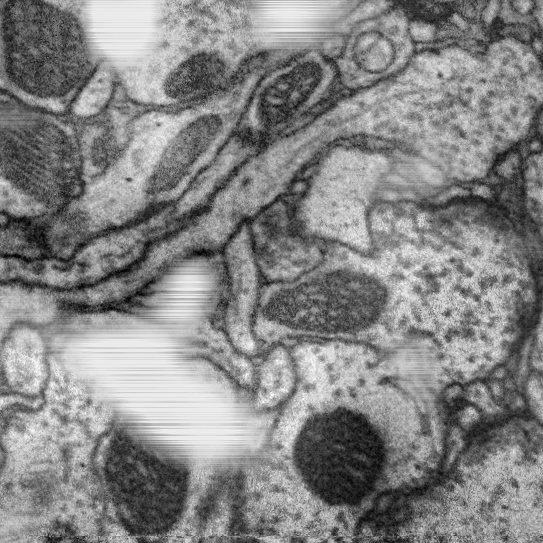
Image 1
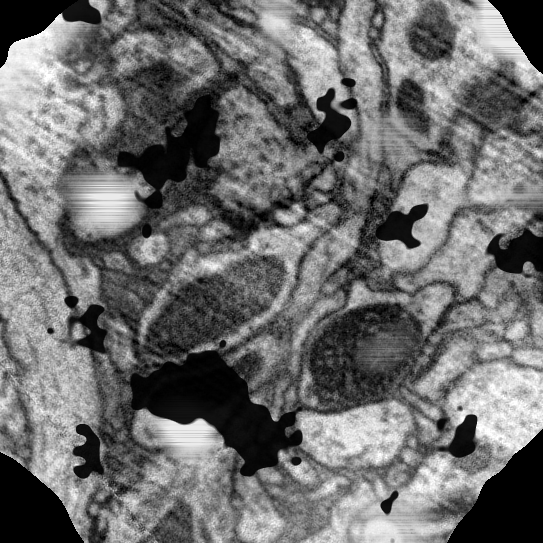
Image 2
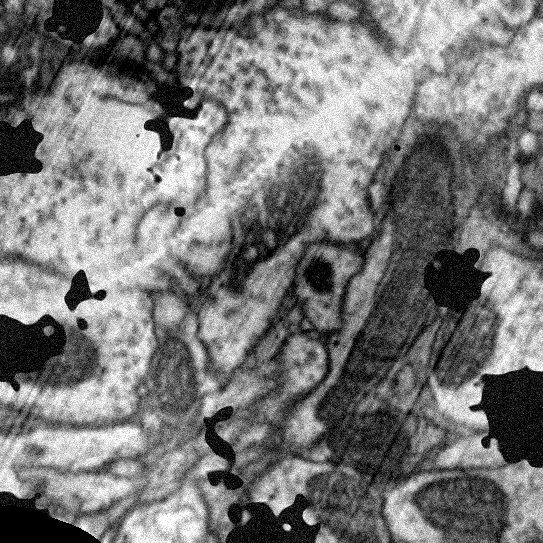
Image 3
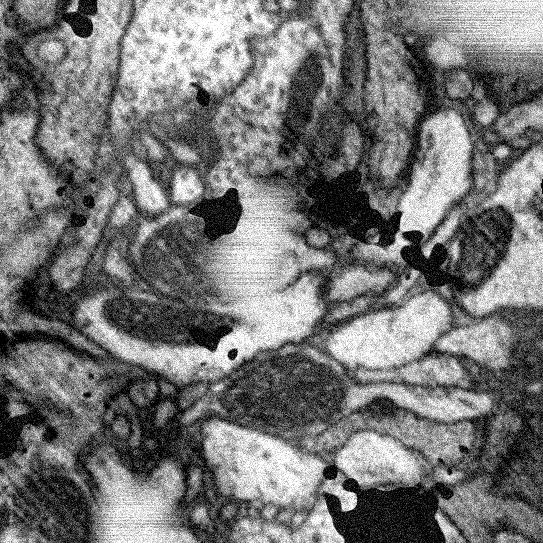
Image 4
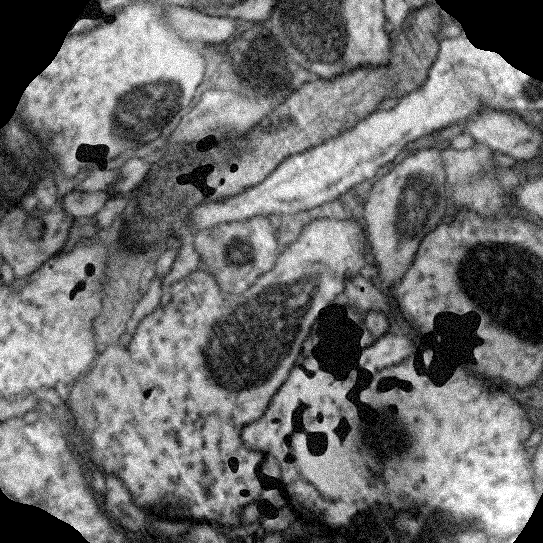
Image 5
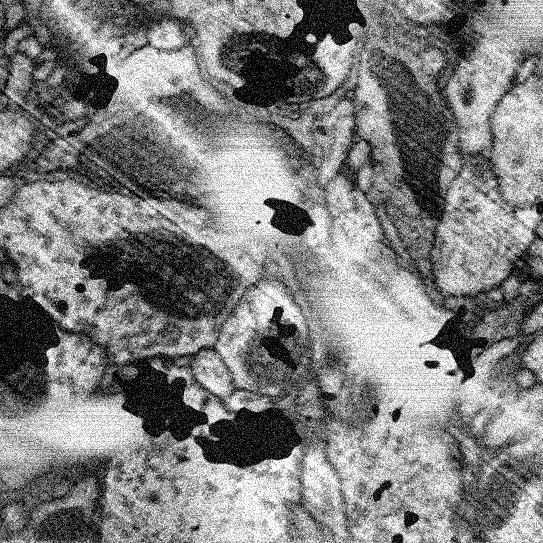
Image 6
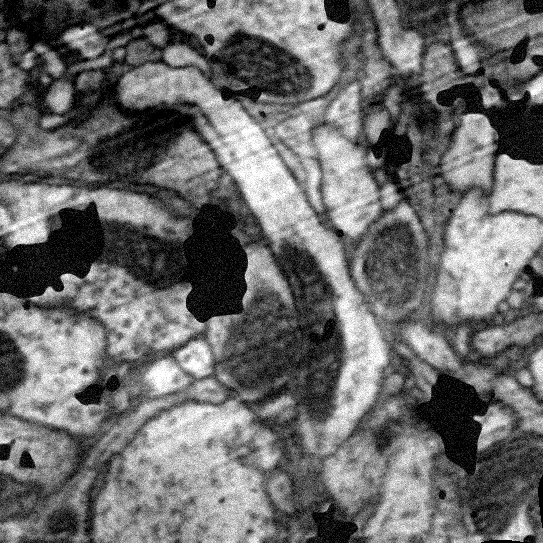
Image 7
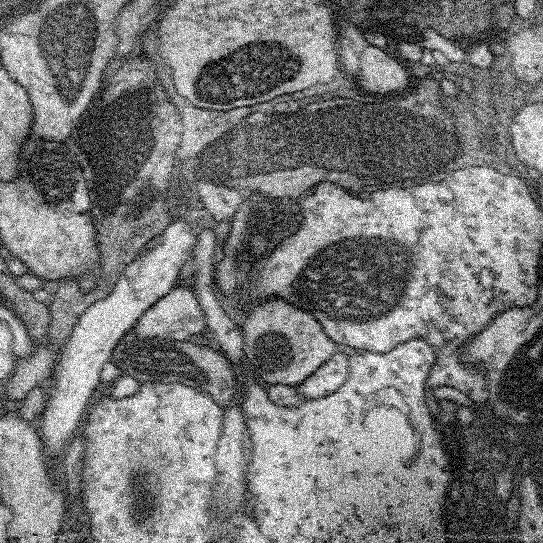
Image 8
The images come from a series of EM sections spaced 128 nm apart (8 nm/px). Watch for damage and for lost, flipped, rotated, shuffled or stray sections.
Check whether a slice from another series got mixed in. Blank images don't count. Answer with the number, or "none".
none

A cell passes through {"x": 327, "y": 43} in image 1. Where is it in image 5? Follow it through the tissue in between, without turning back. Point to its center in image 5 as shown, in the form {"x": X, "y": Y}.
{"x": 88, "y": 205}

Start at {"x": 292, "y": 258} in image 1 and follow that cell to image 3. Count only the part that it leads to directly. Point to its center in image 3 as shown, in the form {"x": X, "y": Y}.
{"x": 322, "y": 277}

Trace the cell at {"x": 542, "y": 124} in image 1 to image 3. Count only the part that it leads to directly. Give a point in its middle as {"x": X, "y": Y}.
{"x": 496, "y": 34}

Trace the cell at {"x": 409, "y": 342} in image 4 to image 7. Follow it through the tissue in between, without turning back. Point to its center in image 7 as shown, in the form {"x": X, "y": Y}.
{"x": 351, "y": 194}

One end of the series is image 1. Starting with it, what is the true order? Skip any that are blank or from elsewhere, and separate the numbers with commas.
1, 5, 3, 8, 6, 7, 4, 2

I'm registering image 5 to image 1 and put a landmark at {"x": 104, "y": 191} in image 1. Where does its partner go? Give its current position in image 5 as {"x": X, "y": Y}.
{"x": 301, "y": 89}

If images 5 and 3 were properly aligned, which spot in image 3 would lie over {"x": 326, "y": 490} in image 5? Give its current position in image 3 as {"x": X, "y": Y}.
{"x": 122, "y": 101}

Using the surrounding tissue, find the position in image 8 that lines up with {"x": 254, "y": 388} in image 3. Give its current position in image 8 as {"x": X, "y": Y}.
{"x": 146, "y": 275}

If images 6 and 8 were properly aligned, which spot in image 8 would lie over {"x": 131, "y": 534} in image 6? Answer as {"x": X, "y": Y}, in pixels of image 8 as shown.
{"x": 418, "y": 528}

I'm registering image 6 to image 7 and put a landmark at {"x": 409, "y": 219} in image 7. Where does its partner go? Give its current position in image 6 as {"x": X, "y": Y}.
{"x": 402, "y": 213}

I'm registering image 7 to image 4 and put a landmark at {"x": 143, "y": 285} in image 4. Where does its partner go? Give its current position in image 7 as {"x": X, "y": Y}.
{"x": 283, "y": 400}

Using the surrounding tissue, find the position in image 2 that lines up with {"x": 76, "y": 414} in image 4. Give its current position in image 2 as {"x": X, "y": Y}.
{"x": 215, "y": 507}

